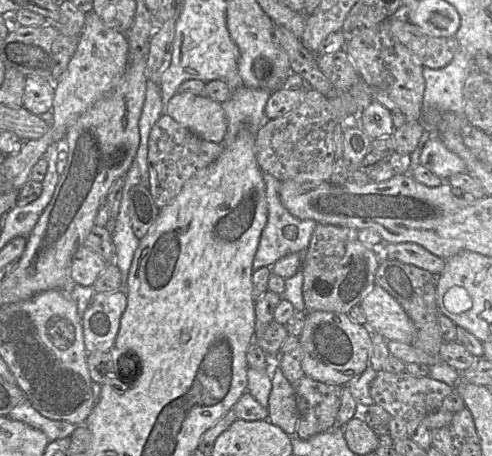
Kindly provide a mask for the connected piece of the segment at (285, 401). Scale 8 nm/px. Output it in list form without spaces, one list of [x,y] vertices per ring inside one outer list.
[[[274,363],[271,368],[272,388],[268,400],[268,420],[292,435],[297,430],[298,409],[295,390],[283,375],[279,366]]]

